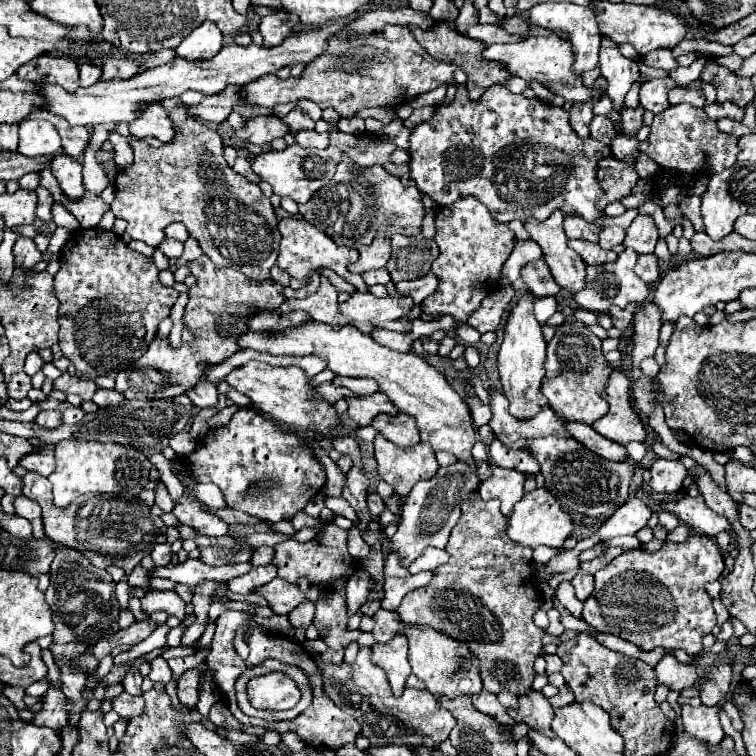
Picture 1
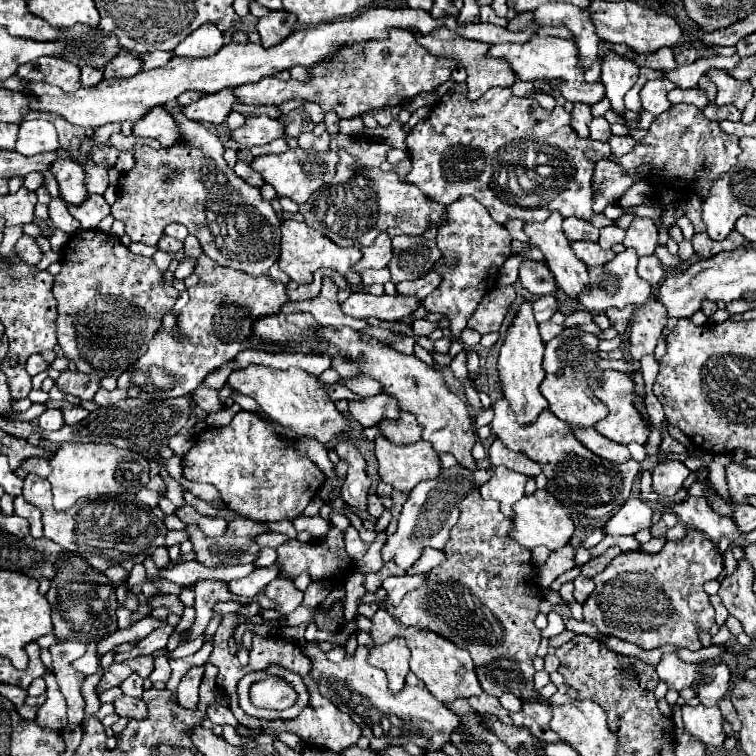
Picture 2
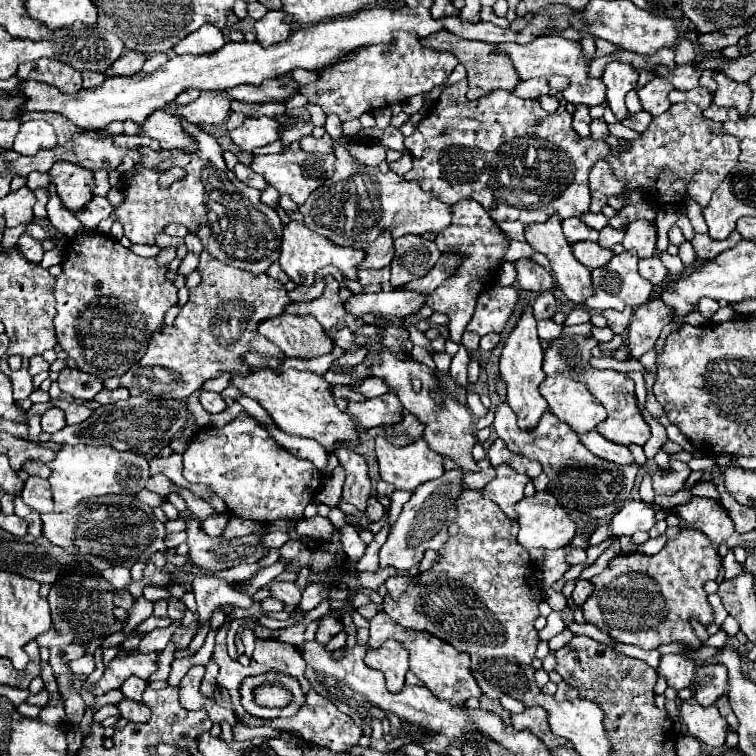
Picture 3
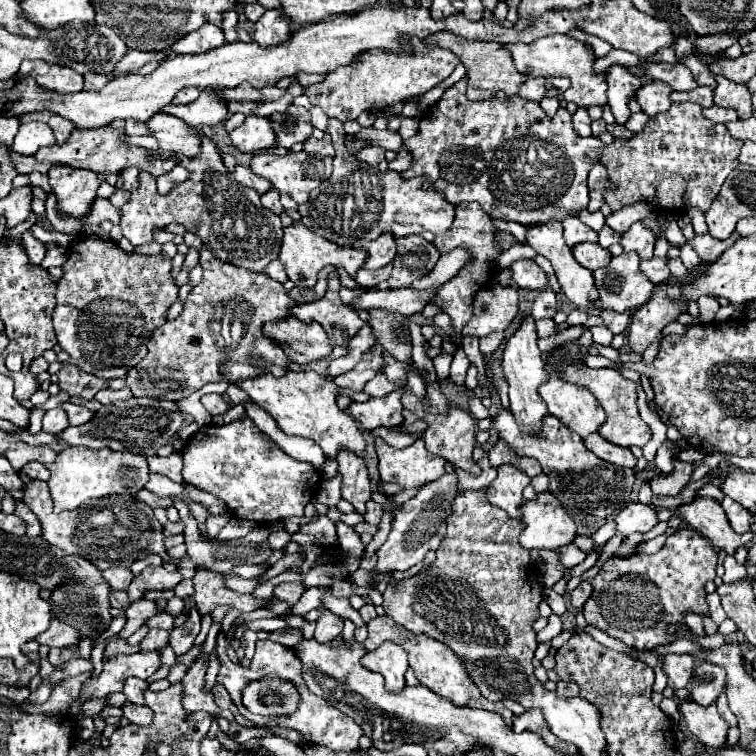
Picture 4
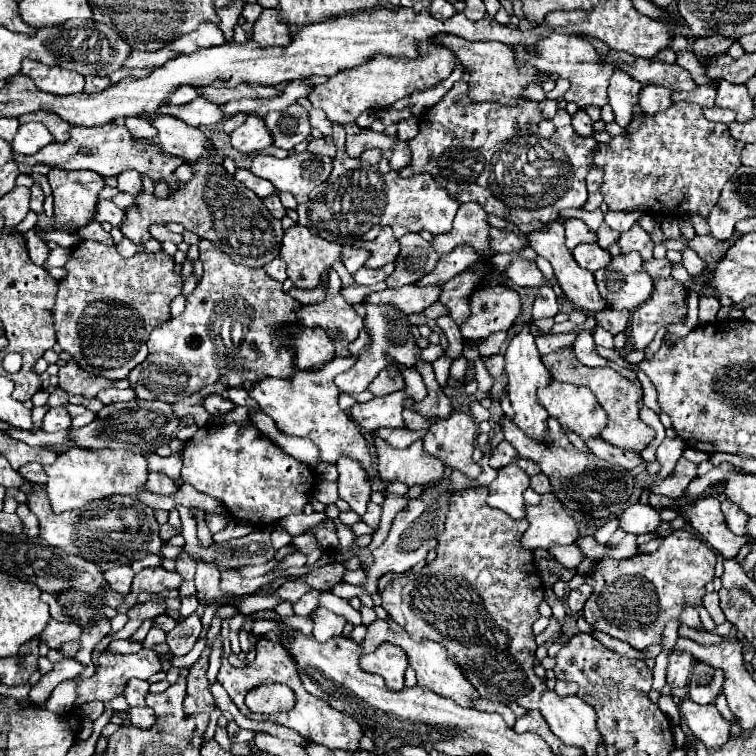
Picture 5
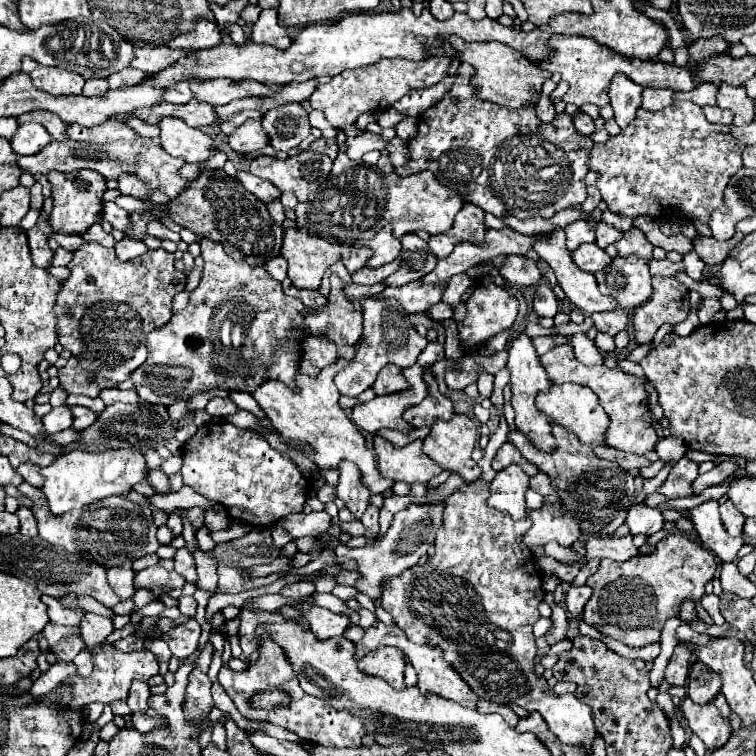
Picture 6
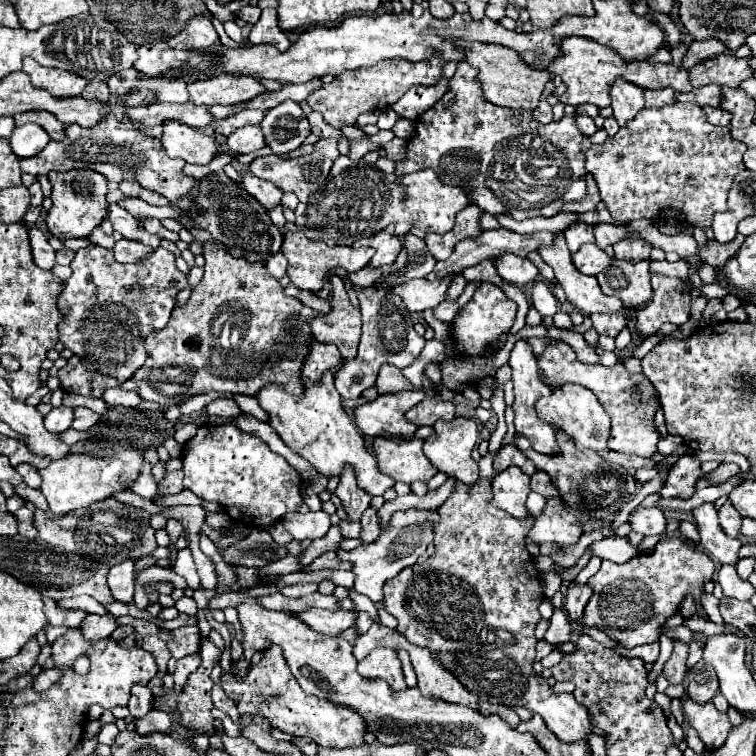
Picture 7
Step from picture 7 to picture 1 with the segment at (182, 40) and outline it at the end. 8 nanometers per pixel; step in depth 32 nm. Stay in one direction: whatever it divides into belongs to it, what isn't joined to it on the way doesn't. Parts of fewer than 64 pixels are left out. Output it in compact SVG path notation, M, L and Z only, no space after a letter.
M204 22L182 40L176 52L186 60L210 60L222 48L222 40L218 26L214 26L214 22Z

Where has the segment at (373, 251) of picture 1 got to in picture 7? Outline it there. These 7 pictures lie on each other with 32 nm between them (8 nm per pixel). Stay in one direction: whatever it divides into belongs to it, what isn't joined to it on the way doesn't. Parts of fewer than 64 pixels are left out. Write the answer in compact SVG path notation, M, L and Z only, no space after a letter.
M380 230L378 234L374 234L370 240L366 240L366 244L376 250L376 254L370 260L370 266L374 266L374 268L384 266L384 264L392 264L402 250L400 238L394 234L388 234L386 230Z

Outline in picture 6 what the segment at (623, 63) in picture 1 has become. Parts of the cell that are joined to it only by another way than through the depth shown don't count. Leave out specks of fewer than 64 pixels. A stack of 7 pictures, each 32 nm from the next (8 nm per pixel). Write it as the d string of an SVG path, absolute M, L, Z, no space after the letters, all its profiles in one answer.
M616 74L612 78L608 96L610 96L610 106L614 108L614 118L618 126L626 128L636 118L636 110L640 108L642 86L638 86L636 82L630 82L630 78L626 78L624 74Z

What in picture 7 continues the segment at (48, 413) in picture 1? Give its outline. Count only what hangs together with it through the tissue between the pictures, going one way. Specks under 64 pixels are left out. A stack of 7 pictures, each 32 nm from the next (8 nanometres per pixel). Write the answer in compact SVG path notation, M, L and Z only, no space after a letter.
M58 406L58 408L52 408L46 416L44 416L44 426L46 430L54 432L54 434L60 434L64 430L68 430L72 426L72 408L68 406Z

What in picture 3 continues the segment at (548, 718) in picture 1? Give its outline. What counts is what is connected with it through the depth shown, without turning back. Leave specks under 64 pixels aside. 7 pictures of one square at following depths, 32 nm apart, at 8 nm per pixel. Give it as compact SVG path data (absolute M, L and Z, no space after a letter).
M528 706L524 708L524 712L520 714L512 714L512 726L514 730L530 730L532 734L538 734L538 738L542 738L542 742L546 742L546 746L570 746L568 742L562 742L562 738L558 738L556 734L550 732L550 724L546 722L546 710L542 710L540 706Z

